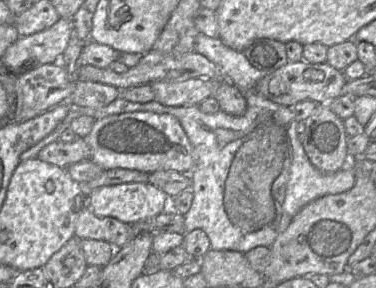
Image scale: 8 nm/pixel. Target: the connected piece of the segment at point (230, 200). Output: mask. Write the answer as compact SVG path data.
M199 33L195 40L195 47L194 52L199 53L203 56L205 56L207 59L212 61L214 64L216 64L223 76L224 79L227 79L231 83L233 83L244 95L246 102L247 102L247 108L246 112L242 116L234 116L230 115L224 111L219 110L216 113L213 114L206 114L203 113L199 106L182 106L182 107L173 107L173 106L165 106L160 104L157 101L151 101L147 103L139 103L139 102L131 102L127 101L123 98L117 98L116 100L112 101L109 105L102 107L102 108L89 108L89 107L80 107L77 105L71 105L71 108L69 109L69 112L67 116L55 127L55 129L48 134L46 137L44 137L42 140L40 140L38 143L30 147L29 149L25 150L20 155L20 161L24 161L27 159L35 158L37 157L39 151L45 147L46 145L56 141L59 139L60 134L69 127L71 121L75 119L76 117L80 115L87 115L93 117L95 120L104 118L106 116L115 115L115 114L121 114L125 112L135 112L135 111L148 111L148 112L154 112L154 113L167 113L171 114L174 117L178 119L181 126L183 127L184 131L186 132L189 141L191 142L191 145L193 147L194 152L194 160L195 165L193 170L190 172L190 179L191 179L191 190L193 192L193 201L191 204L190 209L186 214L184 214L184 226L185 226L185 233L191 232L194 229L201 229L203 230L209 240L210 240L210 247L213 250L231 250L231 251L238 251L243 254L246 252L252 250L255 247L258 246L264 246L264 247L270 247L272 243L275 241L275 239L283 233L287 227L289 226L290 222L292 221L293 217L308 203L312 202L313 200L316 200L320 197L331 195L331 194L340 194L343 192L349 191L356 183L356 175L351 167L345 166L339 171L333 172L333 173L323 173L316 169L312 163L310 162L308 156L305 153L305 150L303 148L302 142L298 139L297 133L296 133L296 127L297 127L297 121L294 118L294 115L292 111L289 109L288 106L278 104L275 102L272 102L271 100L265 98L264 96L260 95L255 90L256 83L263 78L266 74L271 72L265 72L262 70L259 70L255 68L247 59L243 51L237 51L234 50L228 46L226 46L219 38L211 38L205 34Z

